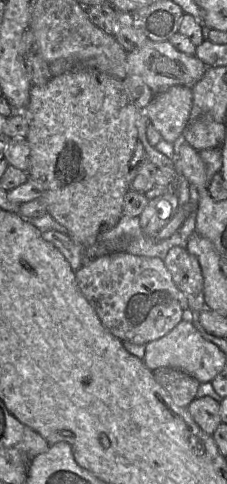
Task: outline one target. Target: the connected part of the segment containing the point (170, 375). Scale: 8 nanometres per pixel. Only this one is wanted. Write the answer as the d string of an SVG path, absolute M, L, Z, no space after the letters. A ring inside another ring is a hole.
M162 367L153 372L155 380L168 392L176 405L187 407L195 398L200 382L175 368Z

